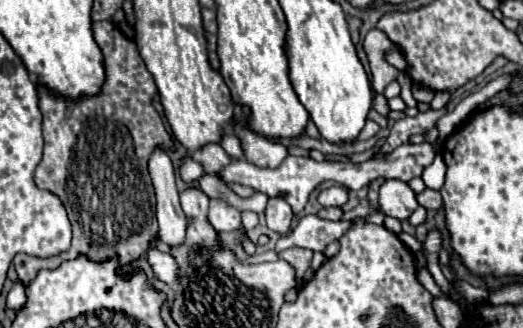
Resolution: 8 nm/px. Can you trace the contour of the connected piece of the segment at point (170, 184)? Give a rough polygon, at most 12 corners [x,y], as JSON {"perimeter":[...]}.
{"perimeter":[[168,154],[150,156],[158,200],[158,236],[168,246],[186,238],[176,176]]}

